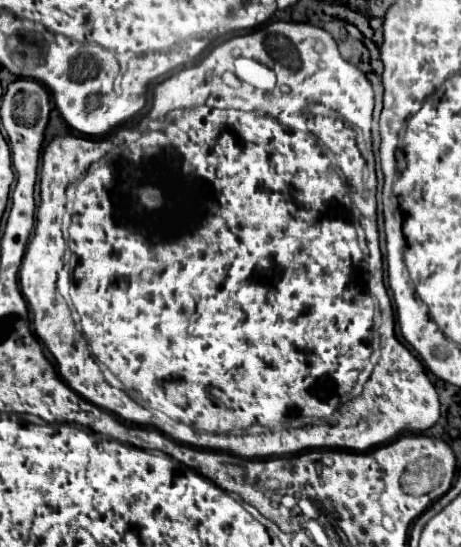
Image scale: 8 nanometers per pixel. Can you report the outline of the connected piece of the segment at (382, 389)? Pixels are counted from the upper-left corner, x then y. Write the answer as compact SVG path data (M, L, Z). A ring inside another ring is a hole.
M277 20L277 21L272 21L272 22L270 22L270 25L264 25L264 27L262 27L262 29L256 29L256 31L250 31L250 33L246 33L246 35L238 35L238 37L232 37L232 39L228 39L228 41L226 41L226 43L222 43L222 45L218 45L218 47L216 47L216 49L212 49L212 51L210 51L210 53L208 53L208 55L206 55L206 57L204 57L204 59L202 59L202 61L200 61L200 63L198 63L198 73L206 73L206 75L204 75L204 77L200 77L200 75L194 75L194 81L202 81L202 79L206 79L206 83L194 83L194 89L198 89L198 91L200 91L200 97L198 97L198 99L200 99L200 101L198 101L198 105L202 105L202 103L204 103L204 104L205 104L205 105L202 105L202 107L198 107L198 109L182 109L182 110L180 110L180 112L179 112L179 111L178 111L178 112L175 112L175 111L172 111L172 112L170 112L170 113L168 113L168 117L166 117L166 119L164 119L164 121L160 121L160 119L152 119L152 118L151 118L151 117L150 117L150 118L148 118L148 117L147 117L147 116L148 116L148 114L147 114L147 115L146 115L146 116L145 116L145 117L143 117L143 118L142 118L142 119L141 119L141 120L140 120L140 121L139 121L139 122L138 122L138 123L137 123L137 124L135 124L135 125L133 125L133 126L135 126L135 127L129 127L129 126L128 126L128 127L127 127L127 126L124 126L124 127L123 127L123 129L124 129L124 130L125 130L125 131L124 131L124 130L120 130L120 131L121 131L121 132L120 132L120 131L119 131L119 132L117 132L117 134L116 134L116 137L117 137L117 139L118 139L118 141L116 141L116 139L114 139L114 141L112 141L112 145L107 145L107 144L108 144L108 143L107 143L107 141L104 141L104 140L101 140L101 141L99 141L99 140L93 140L93 139L88 139L88 137L76 137L76 135L60 135L60 137L56 137L56 139L52 139L52 141L50 141L50 143L48 143L48 147L46 147L46 149L44 149L44 157L42 157L42 171L40 171L40 205L38 205L38 211L36 211L36 229L34 229L34 237L32 237L32 239L30 239L30 243L28 243L28 247L26 247L26 253L24 253L24 259L22 259L22 267L20 267L20 289L22 289L22 295L24 295L24 299L26 299L26 301L28 301L28 305L30 305L30 309L32 309L32 313L34 313L34 331L36 331L36 337L38 337L38 339L40 339L40 341L42 341L42 343L44 343L44 345L46 345L46 347L48 347L48 351L50 351L50 353L52 353L52 355L54 355L54 359L56 359L56 363L58 363L58 373L60 373L60 375L62 375L62 379L64 379L64 381L66 381L66 383L68 383L68 385L70 385L70 387L72 387L72 389L76 389L76 393L80 393L80 395L82 395L82 397L86 397L86 399L88 399L88 401L92 401L92 403L94 403L94 405L98 405L98 407L102 407L102 409L108 409L108 411L112 411L112 413L116 413L116 415L120 415L120 417L122 417L122 419L126 419L126 421L132 421L132 423L138 423L138 425L150 425L150 427L156 427L156 429L160 429L160 431L164 431L164 433L168 433L168 435L170 435L170 437L172 437L172 439L176 439L176 441L180 441L180 443L186 443L186 445L194 445L194 447L202 447L202 449L214 449L214 451L228 451L228 453L234 453L234 455L240 455L240 457L246 457L246 459L264 459L264 457L274 457L274 455L292 455L292 453L300 453L300 451L304 451L304 449L350 449L350 451L356 451L356 453L364 453L364 451L370 451L370 449L372 449L372 447L376 447L376 445L384 445L384 443L390 443L390 441L392 441L392 439L396 439L396 437L394 437L394 435L400 435L400 433L408 433L408 431L412 431L412 433L420 433L420 431L426 431L426 429L430 429L430 427L432 427L432 425L434 425L434 423L436 423L436 421L438 421L438 420L439 420L439 418L440 418L440 401L439 401L439 397L438 397L438 393L436 393L436 388L435 388L435 386L434 386L434 385L433 385L433 384L432 384L432 383L431 383L431 381L430 381L430 379L429 379L429 378L428 378L428 375L427 375L427 373L426 373L426 371L425 371L425 369L424 369L424 365L422 365L422 363L420 363L420 359L418 359L418 357L414 357L414 355L412 355L412 353L410 353L410 351L408 351L408 349L406 349L406 347L404 347L404 345L402 345L402 343L400 343L400 341L398 341L398 339L396 339L396 335L394 335L394 327L395 327L395 321L394 321L394 311L393 311L393 308L392 308L392 303L391 303L391 299L388 299L388 293L387 293L387 290L386 290L386 287L385 287L385 285L384 285L384 282L383 282L383 267L382 267L382 254L381 254L381 250L380 250L380 244L379 244L379 232L378 232L378 226L377 226L377 223L376 223L376 211L377 211L377 202L376 202L376 185L377 185L377 176L376 176L376 170L375 170L375 157L374 157L374 151L373 151L373 140L372 140L372 122L373 122L373 109L374 109L374 104L375 104L375 99L374 99L374 92L373 92L373 88L372 88L372 86L371 86L371 84L370 84L370 81L368 81L368 79L366 79L366 75L364 75L364 73L362 73L362 71L360 71L360 69L358 69L358 67L354 67L354 65L350 65L350 63L348 63L348 61L344 61L344 59L342 59L342 55L340 55L340 51L338 51L338 45L336 45L336 41L334 41L334 39L332 39L332 35L330 35L330 33L328 33L328 31L324 31L324 29L320 29L320 27L314 27L314 25L310 25L310 24L308 24L308 23L303 23L303 22L293 22L293 21L288 21L288 22L286 22L286 21L279 21L279 20ZM238 57L246 57L246 59L254 59L254 61L258 61L258 62L259 62L259 63L260 63L260 65L266 65L266 67L268 67L268 69L272 69L272 71L274 71L274 69L284 69L284 71L286 71L286 69L288 69L288 67L290 67L290 69L298 69L298 71L296 71L296 77L294 77L294 81L292 81L292 91L306 91L306 103L308 103L308 105L312 105L312 107L314 107L314 115L310 115L310 113L308 113L308 109L306 109L306 115L308 115L308 125L306 125L306 117L304 117L304 115L302 115L302 113L300 113L300 105L298 105L298 103L300 103L300 93L276 93L276 87L274 87L274 89L272 89L272 91L260 91L260 89L256 89L256 87L252 87L252 85L248 85L248 83L244 83L244 81L240 81L240 79L238 79L238 77L236 77L236 73L234 73L234 71L236 71L236 65L234 65L234 61L236 61L236 59L238 59ZM212 79L220 79L220 81L222 81L222 85L220 85L220 89L212 89L212 95L210 95L210 97L206 97L206 87L210 87L210 85L212 85L212 87L216 87L216 85L214 85L214 83L212 83ZM77 183L78 183L78 191L76 191L76 203L74 203L74 202L72 202L72 200L71 200L71 199L69 199L69 196L67 196L67 192L75 192L75 187L74 187L74 186L75 186L75 185L76 185L76 184L77 184ZM144 185L152 185L152 187L158 187L158 189L160 189L160 191L162 191L162 195L164 195L164 197L166 197L166 201L168 201L168 209L164 209L164 207L162 207L162 211L160 211L160 213L164 213L164 215L160 215L160 213L152 213L152 211L150 211L150 209L146 209L146 205L144 205L144 197L142 197L142 195L144 195L144 193L140 193L140 189L142 189L142 187L144 187ZM69 238L70 238L70 243L68 243L68 247L70 247L70 251L72 251L72 259L70 259L70 265L68 265L68 269L70 269L70 277L72 277L72 289L70 289L70 297L72 297L72 305L74 305L74 307L76 307L76 311L78 311L78 313L80 313L80 321L82 321L82 333L84 333L84 337L86 337L86 339L84 339L84 337L82 337L82 333L80 333L80 335L78 335L78 333L76 333L76 321L74 321L74 317L72 317L72 313L70 313L70 307L68 307L68 305L66 305L66 301L64 301L64 297L62 297L62 295L60 295L60 293L58 293L58 287L56 287L56 281L58 281L58 273L60 273L60 269L62 269L62 267L64 267L64 249L66 249L66 244L67 244L67 241L69 241ZM374 334L377 334L377 336L380 336L380 342L379 342L379 344L380 344L380 361L378 361L378 363L376 363L376 367L374 367L374 371L372 371L372 375L370 375L370 379L368 379L368 381L366 381L366 385L364 385L364 391L362 391L362 393L360 393L360 395L358 395L358 397L354 397L354 398L352 398L352 399L349 399L349 400L350 400L350 401L347 401L347 400L346 400L346 403L344 403L344 402L345 402L345 401L344 401L344 399L343 399L343 398L344 398L344 396L342 396L342 395L344 395L344 393L348 393L348 391L350 391L350 389L352 389L352 385L354 385L354 381L356 381L356 377L358 377L358 371L360 371L360 365L364 365L364 363L366 363L366 359L368 359L368 355L370 355L370 353L372 353L372 340L373 340L373 336L374 336ZM86 341L88 341L88 345L90 345L90 351L92 351L92 355L94 355L94 357L96 357L96 359L98 359L98 361L102 361L102 363L104 363L104 365L106 365L106 367L108 367L108 369L110 369L110 371L112 371L112 373L114 373L114 375L116 375L116 377L118 377L118 379L120 379L120 381L122 381L122 383L124 383L124 389L126 389L126 391L128 391L128 393L126 393L126 391L118 391L118 389L114 389L114 387L112 387L112 385L110 385L110 383L108 383L108 381L106 381L106 379L104 379L104 375L102 375L102 371L100 371L100 367L98 367L98 365L94 365L94 357L92 357L92 355L90 355L90 351L88 351L88 349L86 349L86 351L84 351L84 345L86 345ZM332 413L334 413L334 419L333 419L333 420L332 420L332 422L330 422L330 423L324 423L324 425L304 425L304 427L290 427L290 425L294 425L294 423L302 423L302 421L306 421L306 419L312 419L312 417L320 417L320 419L328 419L328 417L330 417L330 415L332 415ZM188 425L194 425L194 429L198 429L198 431L206 431L206 433L196 433L196 431L194 431L194 433L192 433L192 431L190 431L190 427L188 427ZM250 425L262 425L262 427L268 427L268 429L266 429L266 433L260 433L260 435L234 435L234 433L226 433L226 431L242 431L242 429L246 429L246 427L250 427Z

